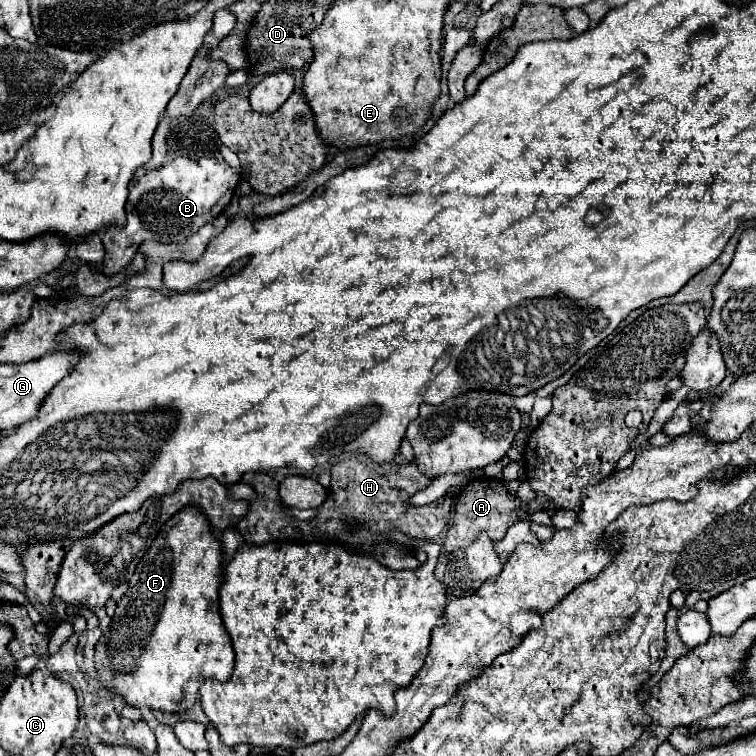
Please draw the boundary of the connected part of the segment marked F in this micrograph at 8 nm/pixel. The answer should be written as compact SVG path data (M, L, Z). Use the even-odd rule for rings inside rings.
M182 509L180 513L176 513L176 517L172 517L172 519L168 519L164 523L164 529L160 529L156 541L152 543L152 547L148 549L148 553L142 557L140 565L136 567L136 571L134 571L134 575L130 579L128 591L116 603L116 613L112 617L110 627L102 633L102 637L96 643L94 663L96 663L96 671L98 671L98 681L100 681L100 685L106 691L122 695L126 705L132 705L132 707L150 707L150 709L158 709L158 711L164 711L164 713L184 713L184 711L188 711L196 703L198 689L200 689L204 679L214 677L218 681L222 681L222 683L230 679L230 675L234 671L234 649L232 649L228 631L224 629L224 623L222 623L222 617L220 617L220 609L218 609L218 589L222 585L222 567L220 567L220 563L222 563L220 541L214 537L206 517L200 511L196 511L196 509Z

